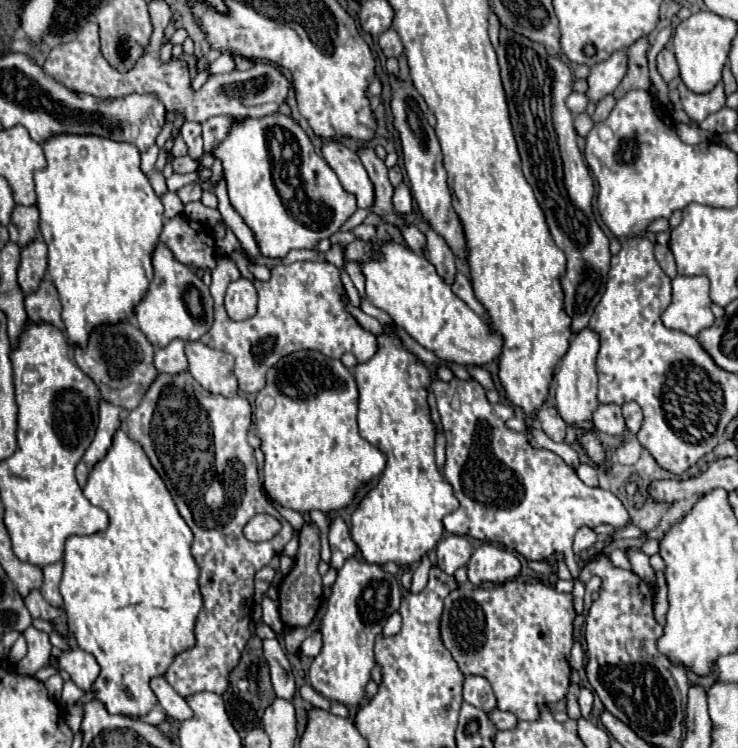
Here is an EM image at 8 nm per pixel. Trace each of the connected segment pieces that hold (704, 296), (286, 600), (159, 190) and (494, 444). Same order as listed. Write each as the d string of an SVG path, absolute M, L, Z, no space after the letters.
M676 276L672 280L672 302L662 314L662 322L666 328L686 332L690 336L698 336L700 330L710 328L714 324L714 314L710 310L708 296L708 278L706 276Z
M304 524L300 532L300 550L294 562L294 568L286 578L282 578L282 584L278 588L280 592L280 616L286 626L292 628L302 628L312 622L316 616L320 602L322 602L322 578L318 574L318 562L320 562L320 538L318 538L318 528L316 524Z
M152 170L152 174L150 174L150 184L152 184L152 188L154 188L154 192L158 194L158 196L162 196L168 188L166 188L166 180L164 180L164 176L162 176L162 172L160 170Z
M456 376L450 382L432 378L430 388L436 396L436 408L446 436L446 464L442 476L452 486L452 492L460 502L460 508L442 520L446 532L472 536L490 544L498 542L506 550L522 554L526 560L544 560L554 552L564 554L572 576L578 578L580 568L572 552L576 530L582 526L596 528L598 524L612 524L616 528L630 524L628 510L612 492L586 486L576 476L576 470L570 468L558 454L546 448L534 448L526 434L506 428L506 420L514 416L514 408L500 402L490 404L486 400L486 388L480 382L474 378L460 380Z

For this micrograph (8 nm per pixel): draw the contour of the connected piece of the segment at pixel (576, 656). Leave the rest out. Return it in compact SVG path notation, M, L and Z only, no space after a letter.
M576 642L576 644L572 646L572 654L570 654L570 666L572 666L574 670L584 668L584 650L582 650L582 644L580 644L580 642Z

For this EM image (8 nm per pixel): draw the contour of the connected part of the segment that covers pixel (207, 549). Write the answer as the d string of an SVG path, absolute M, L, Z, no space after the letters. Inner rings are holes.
M190 372L170 376L170 374L158 374L158 378L152 382L150 390L144 394L144 400L138 408L134 408L126 418L126 430L132 440L136 440L144 454L148 456L154 470L164 480L166 488L170 490L180 516L186 520L194 534L192 542L192 556L200 566L200 592L204 596L204 606L198 614L196 622L196 646L178 654L172 666L166 672L168 684L180 694L180 696L192 696L196 692L214 692L224 694L228 688L228 676L232 668L236 668L242 650L252 636L252 596L254 596L254 574L268 566L274 556L282 552L286 542L294 536L294 528L280 516L278 510L262 496L262 484L256 470L254 460L254 448L248 444L248 428L252 422L252 408L250 402L244 396L224 398L216 396L208 390L204 390L198 382L192 380ZM254 514L270 514L280 524L282 530L268 542L250 542L244 538L242 528Z

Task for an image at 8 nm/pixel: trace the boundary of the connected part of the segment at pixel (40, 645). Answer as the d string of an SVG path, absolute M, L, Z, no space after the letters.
M30 626L24 632L24 636L28 642L28 654L20 662L12 664L12 668L16 668L16 672L20 672L20 676L32 676L34 672L38 672L40 668L46 668L50 664L52 644L48 640L48 634L36 630L34 626Z

